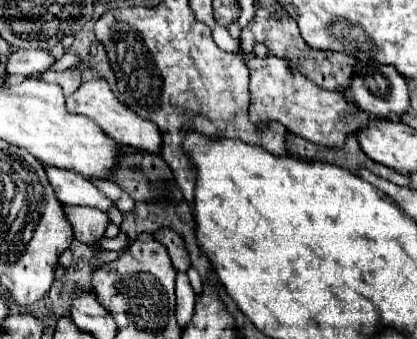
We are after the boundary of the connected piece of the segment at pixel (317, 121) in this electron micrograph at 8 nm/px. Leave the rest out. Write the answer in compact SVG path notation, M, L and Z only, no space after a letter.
M275 55L259 58L251 57L248 62L250 73L251 107L249 117L255 125L267 125L269 121L279 121L293 135L299 135L311 143L323 147L343 149L347 135L355 135L359 129L369 125L371 115L359 115L359 109L349 103L341 93L319 89L313 81L301 73L291 73L289 65Z

